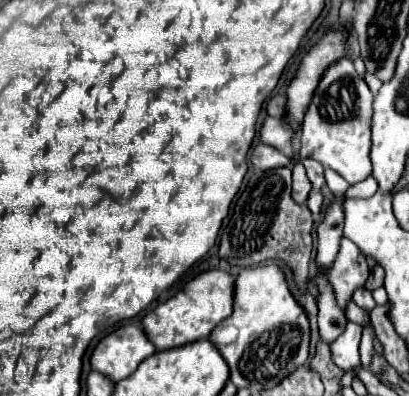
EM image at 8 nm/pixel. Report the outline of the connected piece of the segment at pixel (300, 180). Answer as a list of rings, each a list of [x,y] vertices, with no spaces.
[[[296,162],[294,170],[292,170],[292,198],[294,198],[294,202],[306,204],[310,192],[312,192],[312,186],[310,186],[310,180],[306,178],[306,168],[300,162]]]

